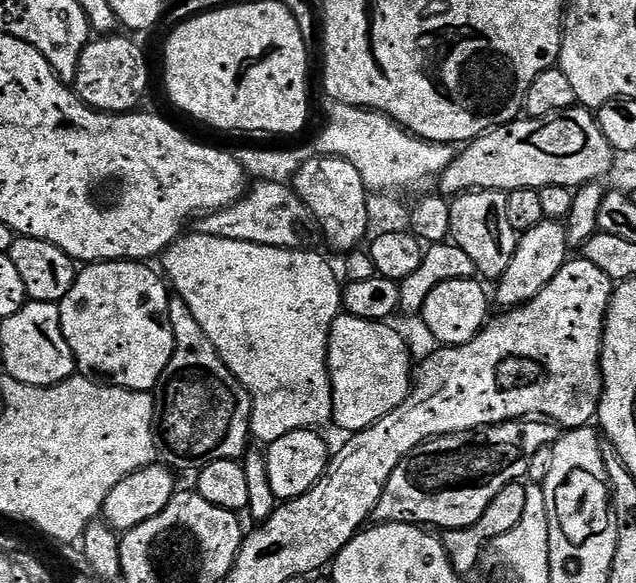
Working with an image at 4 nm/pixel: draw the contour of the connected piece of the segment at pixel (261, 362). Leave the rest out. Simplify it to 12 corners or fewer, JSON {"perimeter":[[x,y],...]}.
{"perimeter":[[184,233],[161,256],[251,395],[251,433],[335,413],[343,287],[315,249]]}

